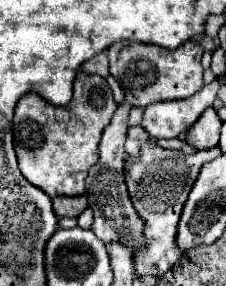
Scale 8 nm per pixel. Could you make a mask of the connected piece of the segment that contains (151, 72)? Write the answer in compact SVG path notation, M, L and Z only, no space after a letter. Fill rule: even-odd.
M187 41L177 51L167 51L159 45L147 43L115 43L107 49L111 75L119 81L125 91L125 99L133 107L147 107L157 101L187 99L197 93L203 87L201 55L203 47L193 41Z

